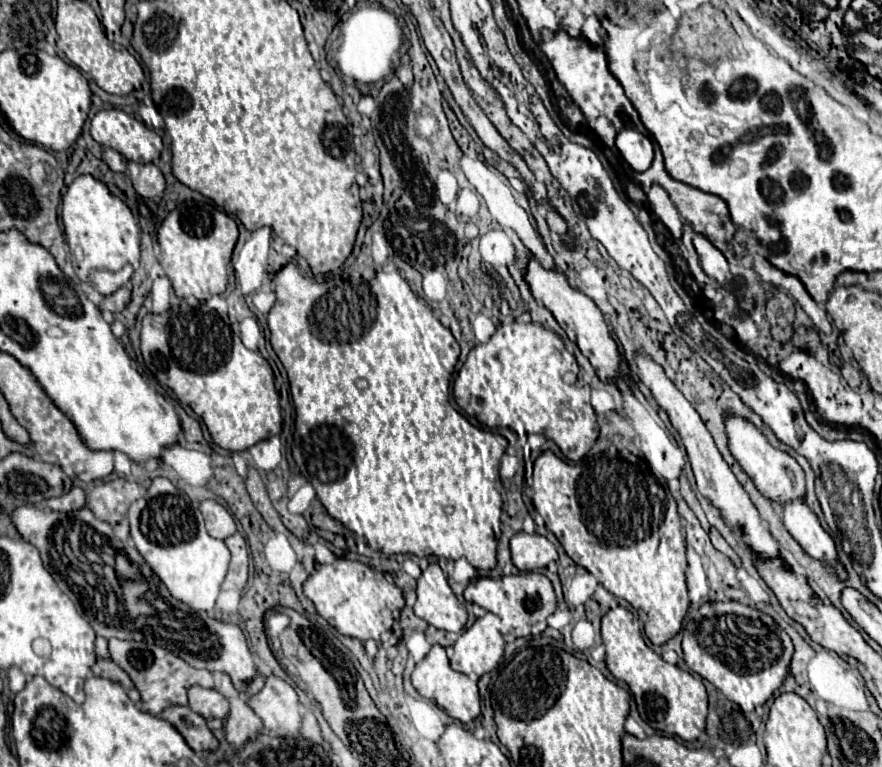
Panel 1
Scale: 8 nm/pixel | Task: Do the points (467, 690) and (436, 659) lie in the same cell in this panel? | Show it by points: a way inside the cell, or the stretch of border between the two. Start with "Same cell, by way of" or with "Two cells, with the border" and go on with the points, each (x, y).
Same cell, by way of (462, 684)

